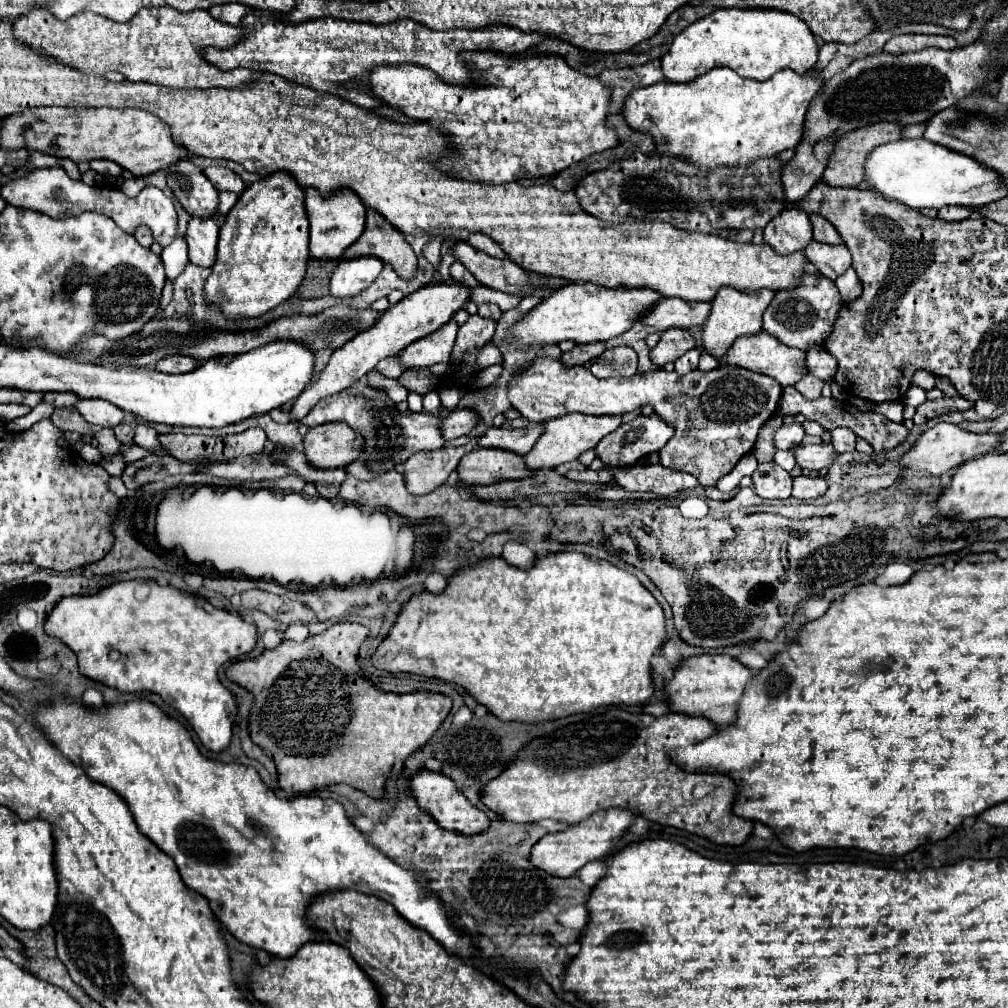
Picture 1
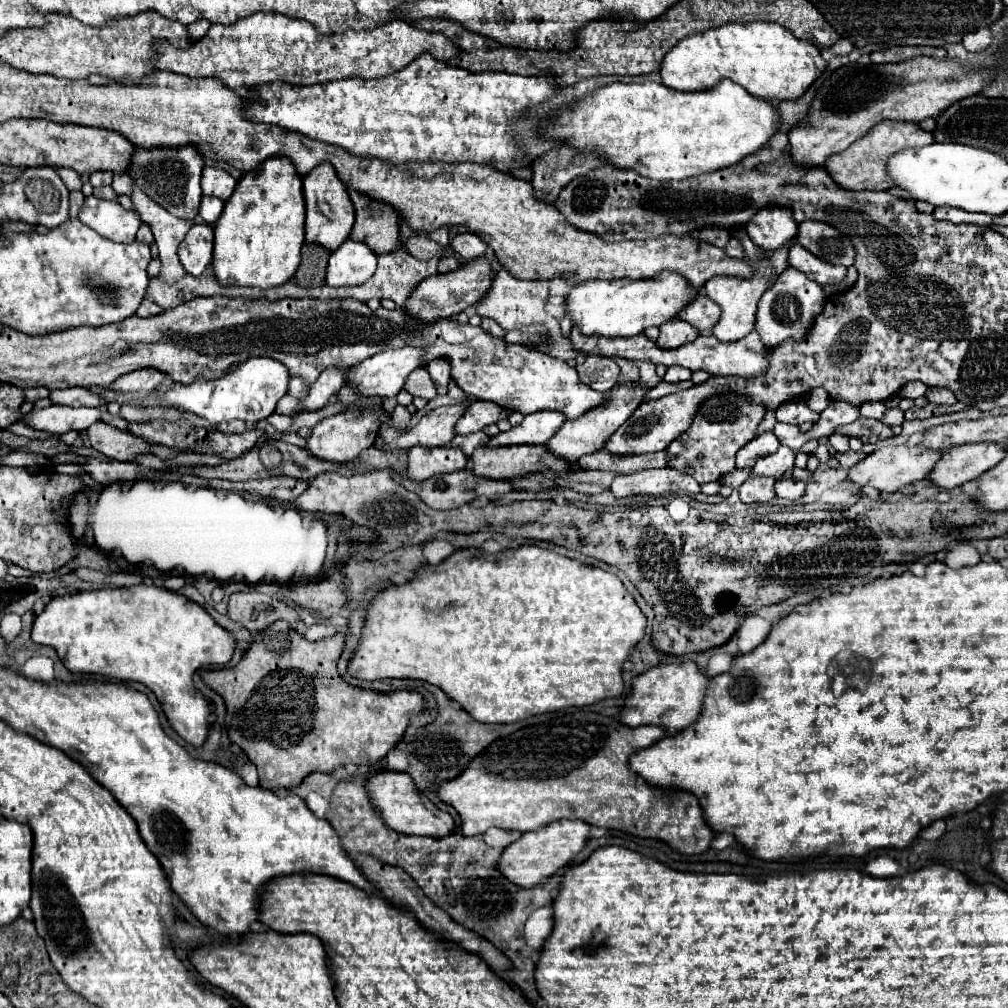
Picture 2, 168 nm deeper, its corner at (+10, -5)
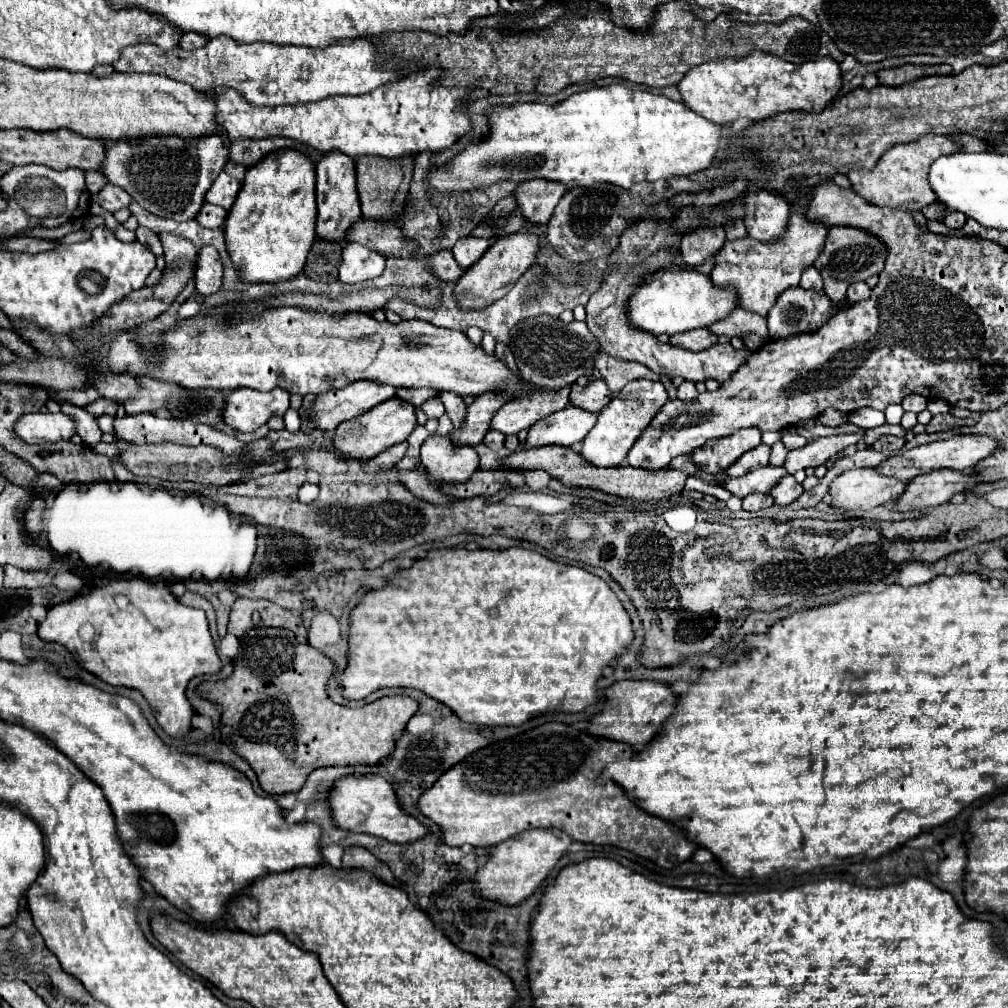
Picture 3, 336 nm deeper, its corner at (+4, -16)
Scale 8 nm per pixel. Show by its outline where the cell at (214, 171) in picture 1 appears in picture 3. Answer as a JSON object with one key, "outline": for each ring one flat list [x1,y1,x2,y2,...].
{"outline":[[221,172,221,174,217,176,217,180,213,182,213,186,209,188,205,200,207,200,209,204,217,204,217,206,229,210,229,208,233,206,235,198,237,198,239,190,241,190,241,184,239,184,235,178,231,178,229,174]]}

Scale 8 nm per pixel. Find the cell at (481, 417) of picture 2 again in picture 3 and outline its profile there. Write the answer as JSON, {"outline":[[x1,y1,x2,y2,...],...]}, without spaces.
{"outline":[[568,385,559,392,541,390,519,400,509,400,499,408,499,412,495,412,489,428,503,434,517,434,523,428,531,428,537,420,565,408,570,389,571,385]]}

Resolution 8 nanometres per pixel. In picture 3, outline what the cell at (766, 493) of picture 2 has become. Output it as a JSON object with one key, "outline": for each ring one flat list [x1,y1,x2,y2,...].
{"outline":[[749,494,743,498,743,510,761,510,761,508,769,508,775,502,771,500,771,494]]}

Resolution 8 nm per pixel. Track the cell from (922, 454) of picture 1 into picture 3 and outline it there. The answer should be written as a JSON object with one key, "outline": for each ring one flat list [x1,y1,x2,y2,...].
{"outline":[[859,468,843,472,829,490,829,502,841,510,871,510,897,500,907,482,883,476,879,468]]}

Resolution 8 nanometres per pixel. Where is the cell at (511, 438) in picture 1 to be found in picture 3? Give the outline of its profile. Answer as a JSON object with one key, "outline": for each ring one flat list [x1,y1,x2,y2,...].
{"outline":[[577,406,563,408,535,422,529,428,527,440,521,444,521,448,539,448,539,446,571,448,585,438,585,434,593,428,595,420,597,420,597,414,591,414,583,408,577,408]]}

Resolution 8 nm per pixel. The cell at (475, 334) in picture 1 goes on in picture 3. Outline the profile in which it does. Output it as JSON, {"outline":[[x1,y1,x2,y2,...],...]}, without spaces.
{"outline":[[439,392,439,398,441,398,441,402,443,402,443,406,445,406,445,412,447,412,447,416,451,418,451,422,453,422,455,426,459,426,459,424,463,422,463,418,465,418,465,412,467,412,467,406,463,404,461,396]]}

